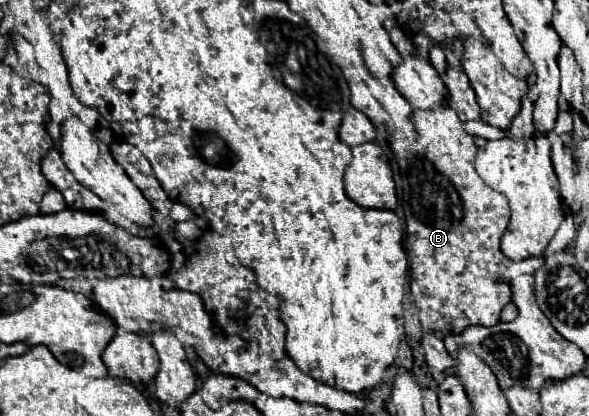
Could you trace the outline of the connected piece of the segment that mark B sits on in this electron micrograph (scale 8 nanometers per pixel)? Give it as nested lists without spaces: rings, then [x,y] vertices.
[[[435,105],[431,109],[421,109],[421,111],[413,111],[413,119],[415,119],[415,129],[417,129],[417,139],[403,139],[403,137],[395,137],[391,147],[395,151],[395,159],[397,159],[397,165],[401,167],[401,177],[403,177],[403,189],[405,189],[405,225],[407,225],[407,237],[409,237],[409,245],[407,245],[407,263],[411,267],[411,299],[417,307],[417,313],[419,313],[419,321],[421,321],[421,329],[423,333],[459,333],[463,329],[467,329],[469,325],[493,325],[497,319],[499,319],[499,311],[511,301],[511,287],[507,281],[499,281],[499,283],[505,283],[505,285],[493,285],[497,279],[501,279],[505,273],[534,273],[537,269],[543,265],[544,258],[542,256],[531,256],[523,260],[511,260],[509,259],[509,265],[507,265],[507,271],[505,271],[505,263],[507,263],[507,257],[501,253],[499,249],[499,237],[507,225],[507,219],[509,219],[509,205],[507,205],[507,199],[487,187],[481,177],[477,175],[477,171],[473,169],[473,159],[475,159],[475,143],[473,139],[467,135],[465,131],[465,125],[463,121],[457,117],[457,113],[447,107],[447,105]]]

